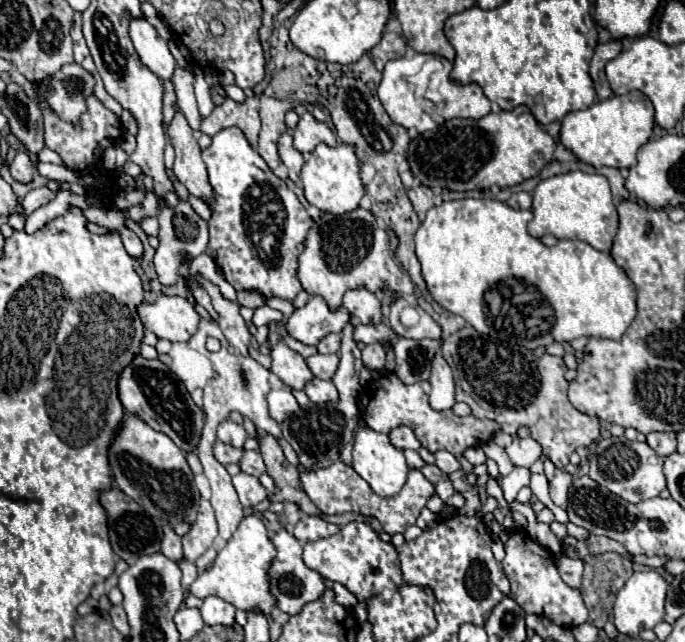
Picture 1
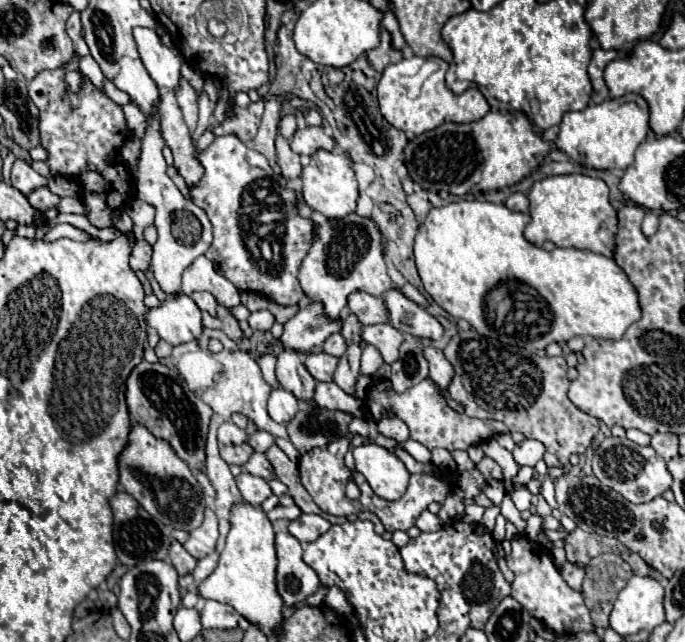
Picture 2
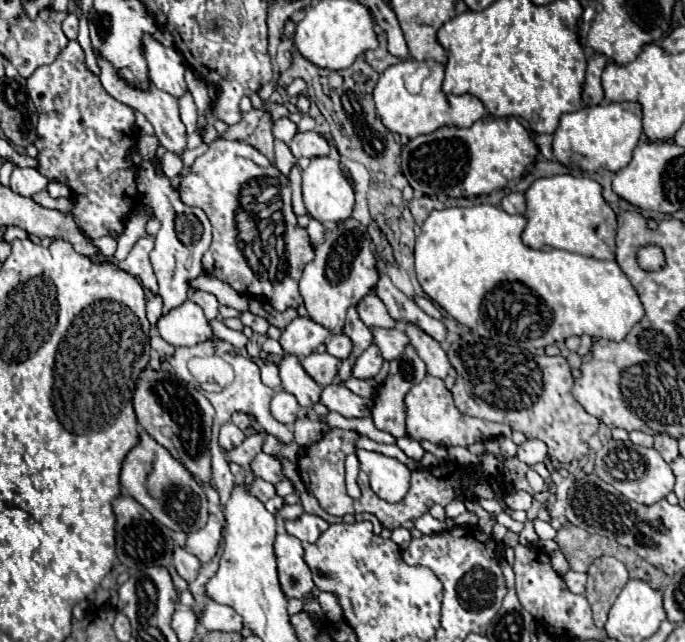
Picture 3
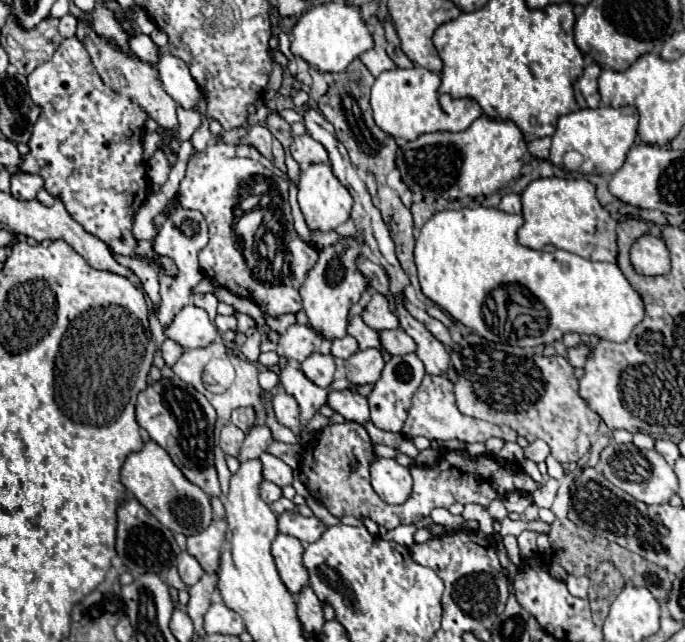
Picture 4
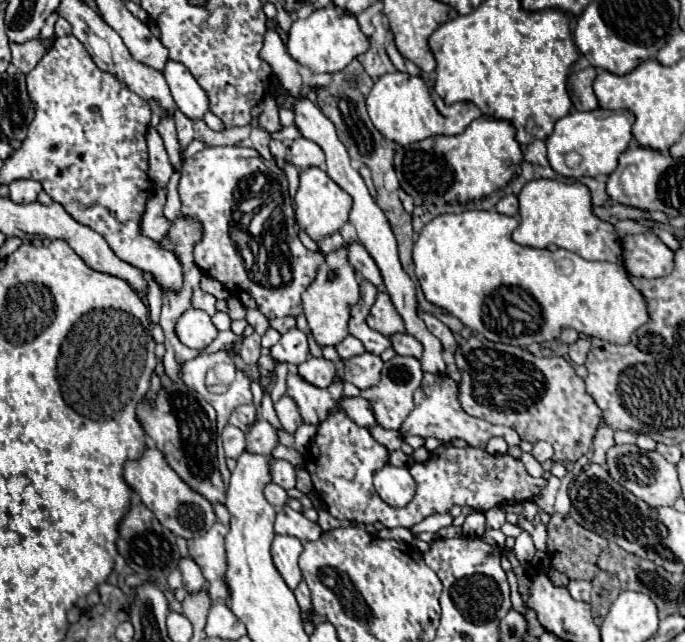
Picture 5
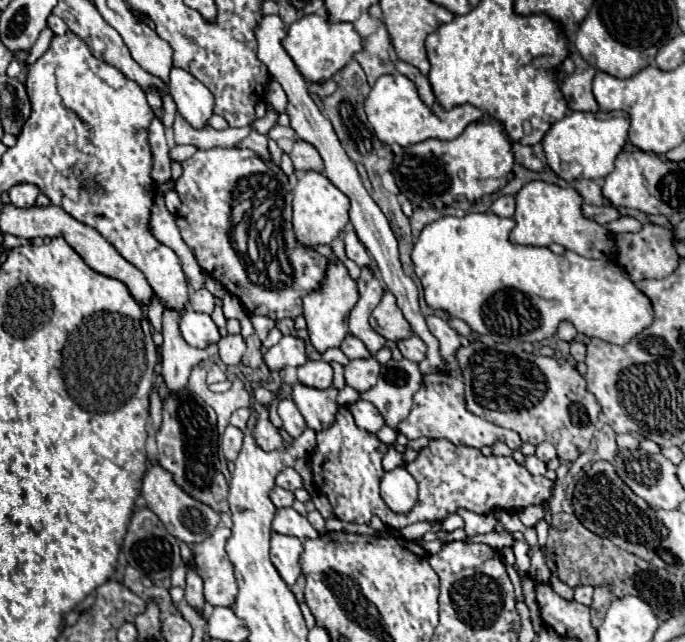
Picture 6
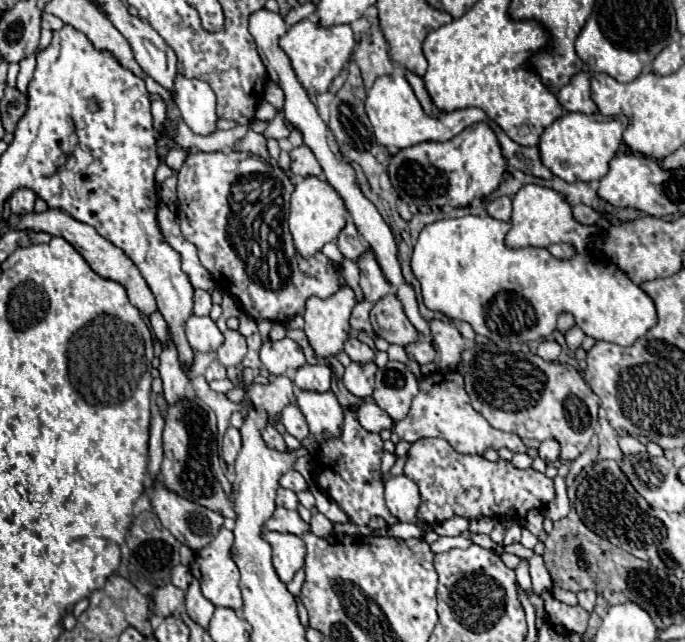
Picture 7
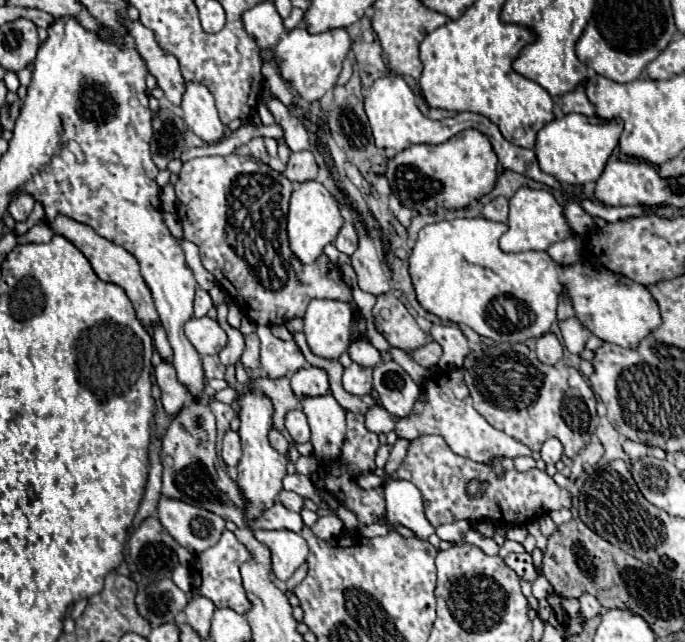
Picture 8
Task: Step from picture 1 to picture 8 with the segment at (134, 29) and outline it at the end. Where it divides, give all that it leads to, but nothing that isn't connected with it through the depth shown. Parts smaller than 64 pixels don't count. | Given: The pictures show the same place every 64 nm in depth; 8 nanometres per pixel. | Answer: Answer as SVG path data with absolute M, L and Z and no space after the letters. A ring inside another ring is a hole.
M188 82L180 108L184 112L184 122L190 132L194 132L208 144L216 144L222 140L226 126L220 122L214 98L206 86L198 82Z

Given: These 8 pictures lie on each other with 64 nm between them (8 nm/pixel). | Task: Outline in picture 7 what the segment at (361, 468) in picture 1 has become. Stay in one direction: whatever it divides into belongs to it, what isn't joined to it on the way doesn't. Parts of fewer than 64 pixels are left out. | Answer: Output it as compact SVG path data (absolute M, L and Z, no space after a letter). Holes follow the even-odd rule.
M404 474L394 476L384 482L384 488L386 488L386 506L394 518L398 518L400 522L424 526L426 532L432 530L430 526L420 522L416 516L420 506L420 492L410 478L406 478Z

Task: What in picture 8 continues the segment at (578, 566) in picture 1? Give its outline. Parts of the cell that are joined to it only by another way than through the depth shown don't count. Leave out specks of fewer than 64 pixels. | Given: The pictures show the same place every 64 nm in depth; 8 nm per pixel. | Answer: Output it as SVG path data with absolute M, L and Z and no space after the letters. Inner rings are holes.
M584 594L584 596L580 596L580 614L582 614L586 620L590 620L590 618L602 614L602 606L600 606L600 602L598 602L594 596Z

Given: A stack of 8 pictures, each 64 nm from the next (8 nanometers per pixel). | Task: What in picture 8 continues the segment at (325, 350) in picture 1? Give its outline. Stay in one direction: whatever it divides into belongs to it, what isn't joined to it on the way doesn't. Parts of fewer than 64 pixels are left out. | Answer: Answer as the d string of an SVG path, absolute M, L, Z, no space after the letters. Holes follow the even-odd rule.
M360 338L358 342L352 342L350 348L348 348L348 354L350 354L350 358L352 358L356 364L360 364L360 366L370 366L370 368L374 368L376 364L382 362L380 352L378 352L366 338Z

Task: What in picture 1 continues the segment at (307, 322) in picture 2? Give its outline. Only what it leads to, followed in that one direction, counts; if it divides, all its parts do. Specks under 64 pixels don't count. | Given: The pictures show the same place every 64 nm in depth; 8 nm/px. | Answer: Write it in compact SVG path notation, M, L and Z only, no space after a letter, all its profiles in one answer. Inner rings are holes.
M312 296L304 308L296 308L286 322L286 332L294 340L316 346L326 334L342 332L350 320L346 310L332 312L322 296Z

